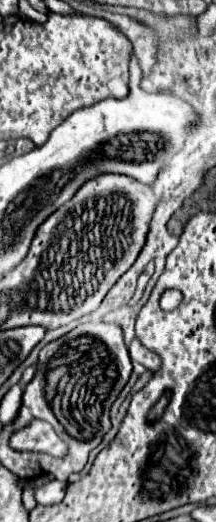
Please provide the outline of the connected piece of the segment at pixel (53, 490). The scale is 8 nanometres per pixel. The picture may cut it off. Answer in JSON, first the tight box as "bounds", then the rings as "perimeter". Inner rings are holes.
{"bounds":[35,480,67,506],"perimeter":[[[53,480],[53,482],[45,484],[45,486],[35,488],[35,500],[37,500],[39,504],[43,504],[43,506],[57,504],[57,502],[63,500],[63,496],[65,496],[65,488],[67,488],[65,482],[57,482],[57,480]]]}

